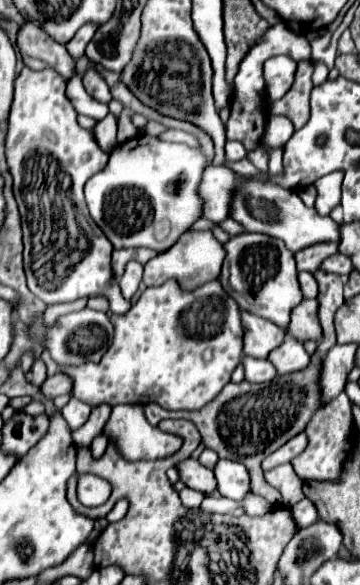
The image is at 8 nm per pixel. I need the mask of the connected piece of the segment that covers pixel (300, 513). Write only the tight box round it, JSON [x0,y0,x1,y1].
[291,498,319,528]

